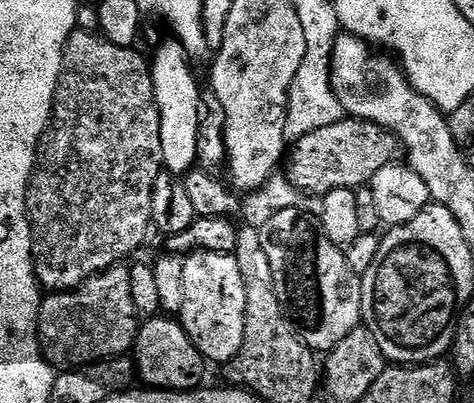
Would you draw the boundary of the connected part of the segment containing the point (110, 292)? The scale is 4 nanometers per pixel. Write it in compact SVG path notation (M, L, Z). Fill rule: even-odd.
M124 263L115 265L76 289L52 291L41 300L42 345L57 366L79 367L122 357L135 346L142 317L136 314L136 293L132 290L132 273L128 267Z

